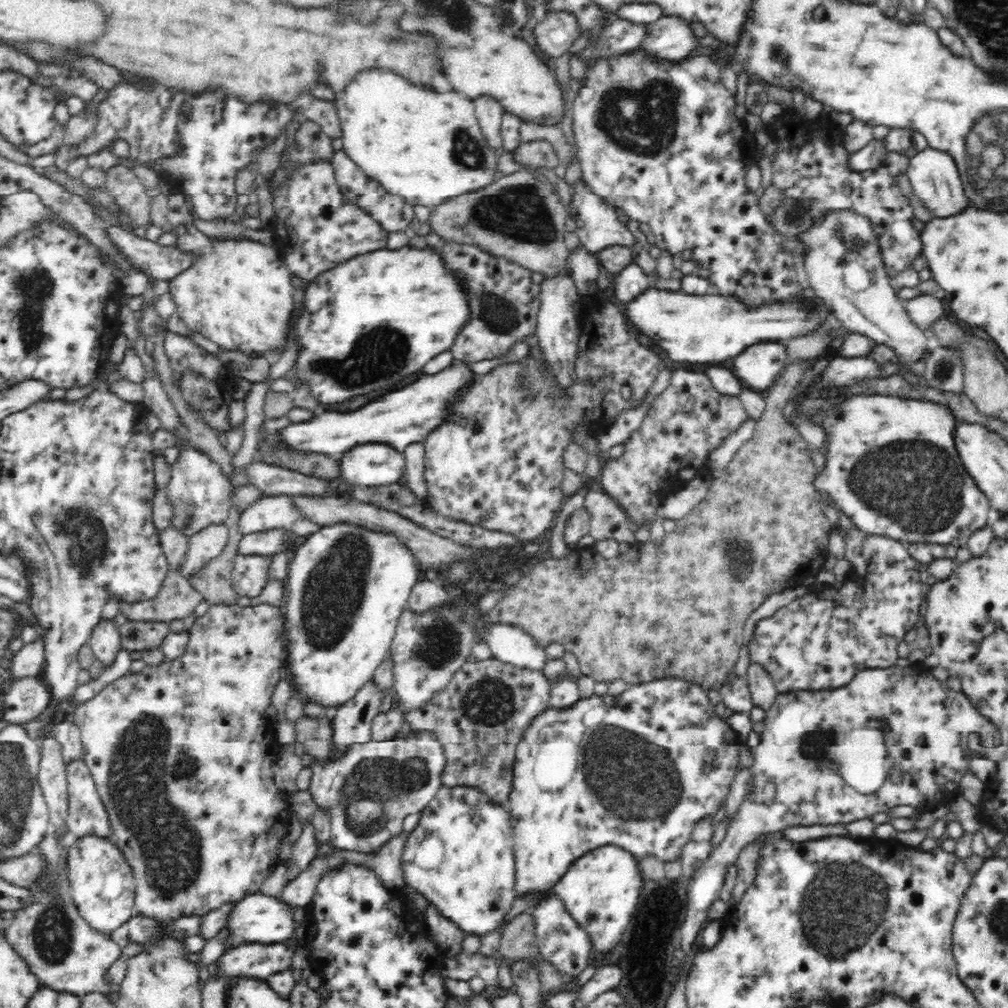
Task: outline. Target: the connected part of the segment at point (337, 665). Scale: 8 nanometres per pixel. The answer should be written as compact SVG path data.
M335 521L334 524L321 526L314 533L310 533L307 539L296 548L294 558L290 560L289 574L285 580L286 594L286 614L284 636L287 637L287 652L289 658L286 662L290 665L292 672L293 689L296 695L302 700L316 701L326 707L342 706L347 700L350 700L366 682L373 678L375 670L382 664L384 655L386 655L396 636L396 628L402 612L407 608L410 594L414 586L420 581L420 567L416 560L414 551L406 547L405 541L396 534L388 532L378 532L376 529L365 528L358 524L351 524L349 521Z

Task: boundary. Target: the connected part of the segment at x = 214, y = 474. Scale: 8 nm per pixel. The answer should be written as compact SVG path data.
M177 445L180 454L178 459L171 464L170 480L166 494L173 510L170 524L178 528L184 535L196 534L212 524L222 524L229 516L232 503L231 484L222 472L219 464L214 463L210 457L188 446Z

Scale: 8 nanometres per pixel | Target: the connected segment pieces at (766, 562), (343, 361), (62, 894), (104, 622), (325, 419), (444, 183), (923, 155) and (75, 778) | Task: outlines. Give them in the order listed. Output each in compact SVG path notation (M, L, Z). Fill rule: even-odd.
M796 360L796 362L789 362L782 370L774 387L766 391L765 411L762 419L756 423L753 438L738 448L738 452L732 456L732 460L726 465L720 476L713 477L704 502L693 508L692 512L681 522L676 523L675 530L666 535L660 548L649 541L637 543L630 546L626 552L618 554L610 560L602 558L601 554L593 548L580 549L577 547L572 550L572 554L566 560L552 560L545 556L533 565L532 569L516 584L504 588L502 596L488 612L485 619L490 623L518 625L534 636L534 639L544 648L548 643L560 642L564 645L566 652L575 655L582 676L590 676L595 682L609 683L611 680L624 679L628 684L638 685L662 678L676 677L696 683L705 691L720 690L726 682L730 670L738 662L738 653L742 644L742 626L746 619L770 596L784 592L788 588L803 586L804 580L808 577L814 578L816 573L823 569L823 561L828 553L828 539L834 526L830 525L826 518L826 512L820 510L820 505L816 501L813 480L819 469L815 467L810 457L809 445L804 441L802 435L789 424L783 414L786 404L790 400L794 401L798 394L796 388L802 380L800 372L806 368L806 364L808 364L806 360Z
M404 246L395 250L386 248L384 250L369 252L365 255L356 255L354 258L337 264L329 271L322 271L321 275L315 276L305 288L302 308L296 310L296 314L292 311L289 316L287 340L297 344L297 351L295 352L297 357L294 363L294 376L292 376L294 385L297 388L302 385L308 388L310 395L318 400L320 405L342 404L342 402L346 402L346 400L350 400L354 396L368 394L368 392L374 392L374 390L382 390L382 388L388 388L388 386L400 382L406 376L418 372L428 360L432 360L440 352L450 350L458 328L466 320L466 296L462 296L463 289L456 284L456 280L452 276L446 274L446 270L442 266L443 264L440 262L439 256L434 251L418 250Z
M52 830L42 840L37 852L46 856L53 868L40 885L30 888L37 900L34 905L15 911L5 938L42 986L78 996L88 992L107 994L110 984L106 984L104 975L121 956L121 948L107 934L91 928L79 915L70 895L66 868L67 844L68 841L57 838Z
M100 619L92 628L88 644L96 658L104 665L110 666L121 648L121 641L125 637L123 628L116 628L112 619Z
M452 364L452 368L448 368L446 372L424 374L408 388L386 394L382 400L350 414L315 414L311 420L286 426L271 438L278 441L280 448L299 455L325 455L338 459L359 445L371 443L386 444L404 452L410 444L425 441L426 436L446 420L447 408L450 408L450 403L456 398L456 392L472 380L472 374L464 366L468 364Z
M370 69L362 70L348 86L342 94L332 101L335 108L335 115L339 120L339 127L341 130L341 140L343 142L343 148L341 149L352 162L355 162L362 172L368 176L371 180L378 182L384 187L390 194L401 196L406 203L412 206L438 206L448 199L460 196L470 191L476 191L480 187L488 186L496 180L499 174L496 172L498 168L498 152L493 152L486 144L485 138L483 138L477 118L475 115L475 104L473 101L468 100L463 95L459 95L456 92L448 92L448 94L438 94L438 92L428 92L428 88L418 88L414 84L408 84L402 76L390 72L390 70L384 69Z
M926 146L909 158L905 173L909 178L914 194L922 200L932 216L953 215L967 205L967 198L964 195L964 179L960 176L956 161L950 152Z
M82 758L65 766L68 793L68 828L71 838L98 835L111 838L108 815L97 793L90 769Z

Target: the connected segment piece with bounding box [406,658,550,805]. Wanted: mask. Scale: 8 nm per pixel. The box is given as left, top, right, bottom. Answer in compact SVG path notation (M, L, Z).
M496 659L464 661L443 689L432 693L418 708L408 710L406 722L414 731L432 731L445 748L443 786L466 785L485 792L495 803L506 805L513 787L515 746L532 719L549 706L549 682L543 673L523 671Z

